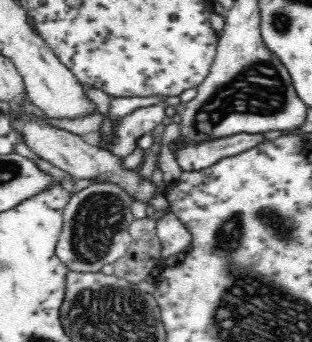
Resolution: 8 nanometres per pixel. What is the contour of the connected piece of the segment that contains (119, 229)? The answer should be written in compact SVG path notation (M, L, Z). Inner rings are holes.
M99 182L83 189L70 200L64 209L63 225L55 251L69 271L99 272L104 265L126 254L132 237L129 226L135 221L131 214L131 196L115 182Z

